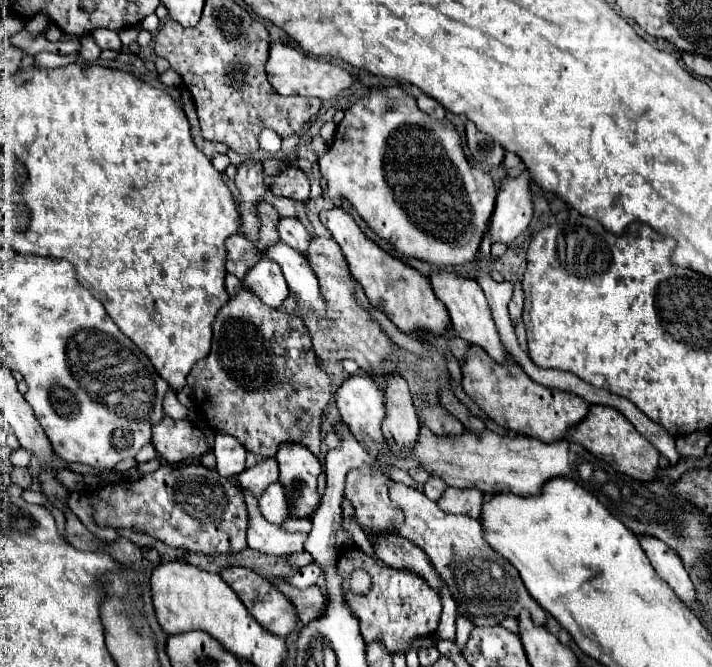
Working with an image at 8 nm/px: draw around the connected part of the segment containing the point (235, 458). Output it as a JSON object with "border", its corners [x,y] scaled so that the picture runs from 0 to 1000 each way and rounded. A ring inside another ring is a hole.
{"border":[[[303,652],[303,664],[298,676],[303,682],[303,706],[312,715],[326,715],[343,706],[346,673],[329,655]]]}

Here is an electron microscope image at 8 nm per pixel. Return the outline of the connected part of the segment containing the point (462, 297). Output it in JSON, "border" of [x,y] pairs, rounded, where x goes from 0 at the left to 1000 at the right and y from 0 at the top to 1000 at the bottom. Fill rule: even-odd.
{"border":[[[624,406],[607,409],[604,412],[604,424],[610,430],[612,445],[626,457],[626,463],[632,469],[638,502],[654,508],[663,517],[677,520],[697,544],[705,547],[708,538],[711,538],[711,523],[702,514],[699,496],[697,496],[694,481],[691,481],[691,472],[688,472],[688,460],[685,460],[683,442],[674,433],[674,427],[669,421],[663,421],[663,418],[652,418],[652,415],[643,415],[638,409],[624,409]]]}

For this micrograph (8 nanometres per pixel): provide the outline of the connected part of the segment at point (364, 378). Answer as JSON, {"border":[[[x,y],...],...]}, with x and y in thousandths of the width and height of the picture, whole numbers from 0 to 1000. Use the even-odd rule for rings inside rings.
{"border":[[[494,562],[489,571],[480,574],[480,580],[472,586],[472,607],[478,613],[480,631],[492,640],[492,646],[497,649],[497,655],[506,661],[506,667],[511,670],[511,676],[520,685],[534,685],[531,673],[520,673],[517,661],[528,667],[539,664],[539,652],[537,652],[537,631],[542,625],[542,610],[539,610],[539,592],[534,589],[534,583],[528,583],[528,577],[522,577],[522,568],[517,562]]]}

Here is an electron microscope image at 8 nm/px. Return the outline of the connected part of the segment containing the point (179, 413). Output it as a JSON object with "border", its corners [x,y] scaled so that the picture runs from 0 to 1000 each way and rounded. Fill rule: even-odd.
{"border":[[[236,583],[236,589],[230,592],[230,619],[242,628],[261,628],[264,613],[247,598],[247,589],[242,583]]]}

